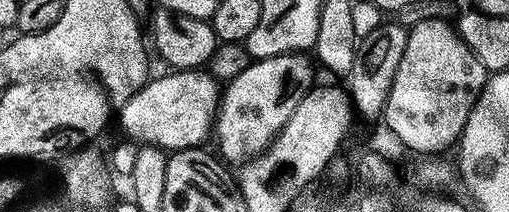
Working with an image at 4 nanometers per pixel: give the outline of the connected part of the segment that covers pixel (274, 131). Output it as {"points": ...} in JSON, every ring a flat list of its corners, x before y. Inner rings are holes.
{"points":[[289,52,283,56,254,60,221,89,212,125,212,140,218,143,217,155,227,165,245,164,277,138,284,122,292,118,292,110,296,110,307,92,315,87,315,65,312,60,310,65,309,59,309,55,301,52]]}

